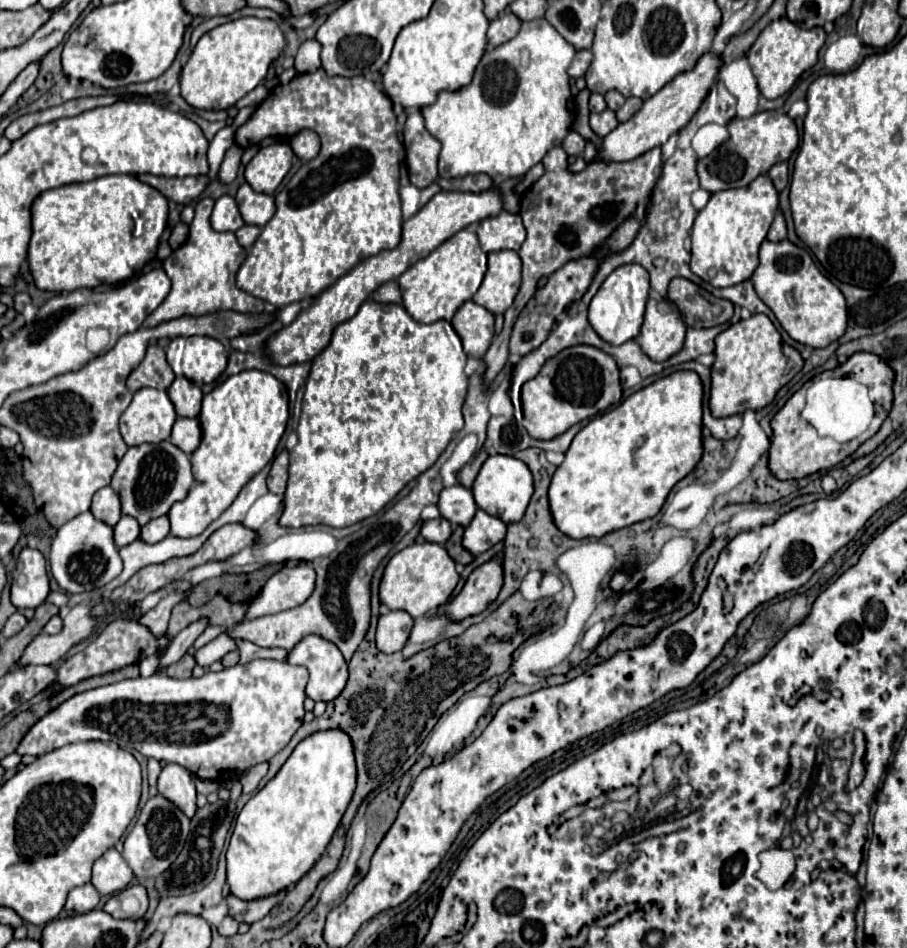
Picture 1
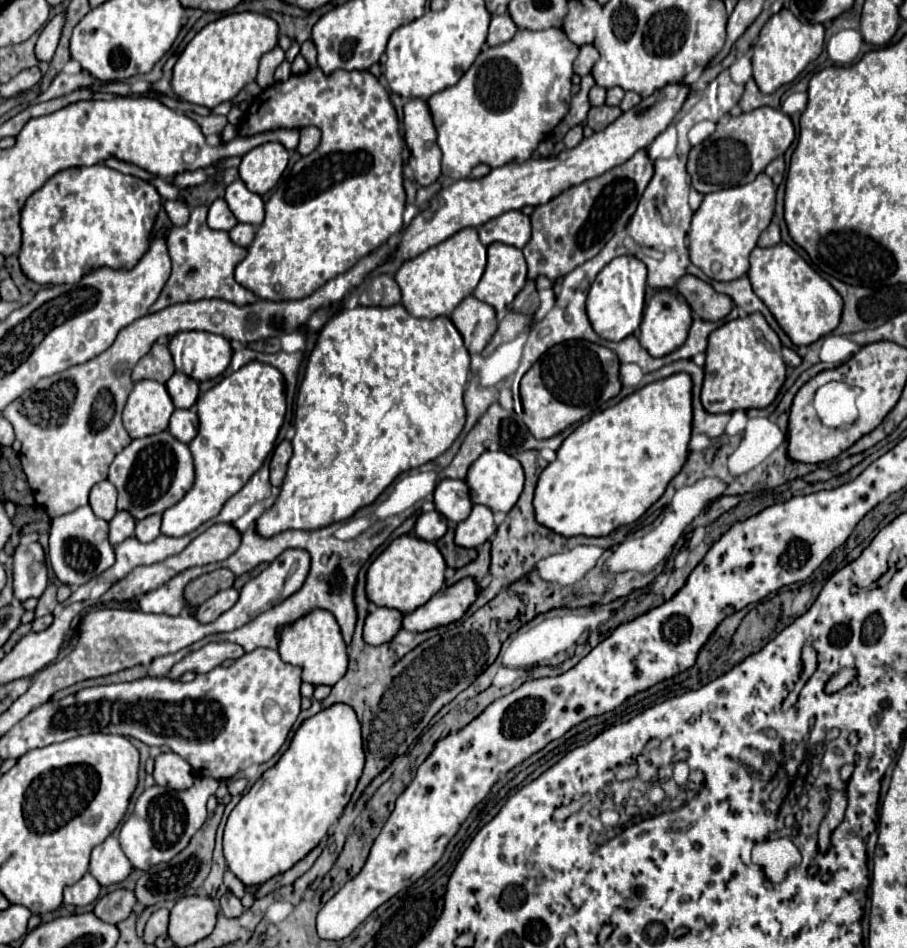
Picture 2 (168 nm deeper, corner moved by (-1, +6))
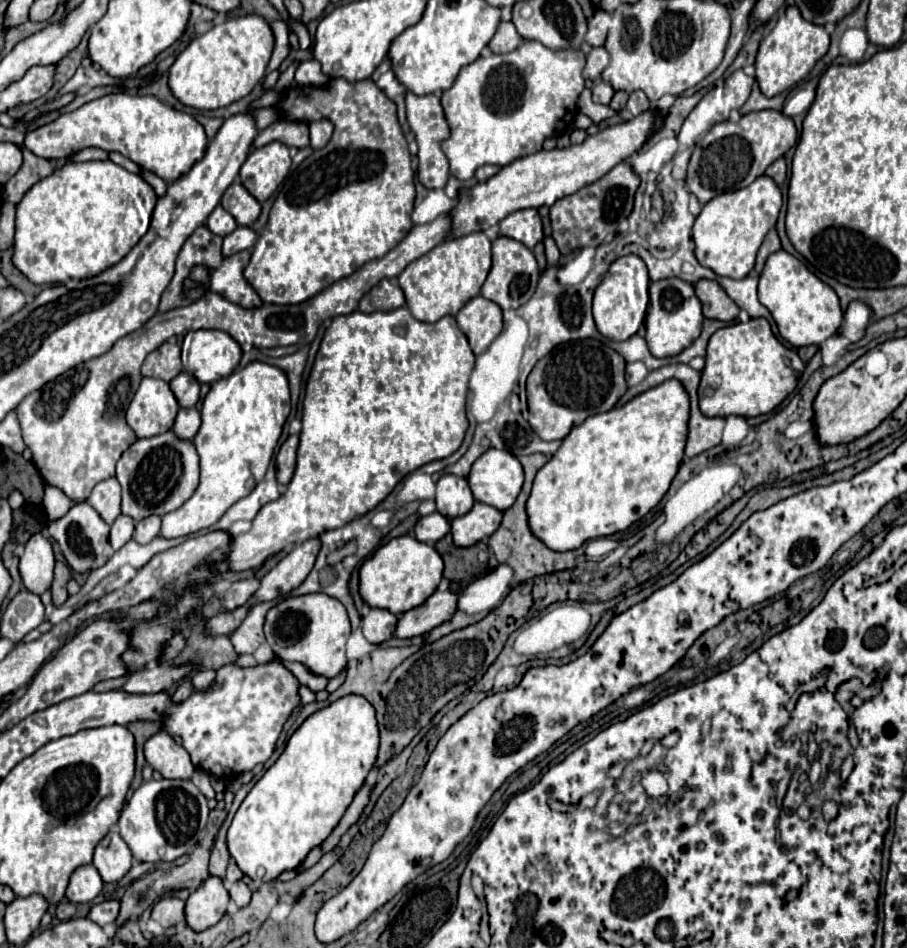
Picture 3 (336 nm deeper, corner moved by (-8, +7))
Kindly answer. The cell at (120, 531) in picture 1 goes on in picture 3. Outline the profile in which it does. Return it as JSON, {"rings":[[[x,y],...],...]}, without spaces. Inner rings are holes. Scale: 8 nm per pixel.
{"rings":[[[120,514],[114,524],[110,526],[110,546],[114,550],[120,550],[134,534],[134,520],[130,516]]]}

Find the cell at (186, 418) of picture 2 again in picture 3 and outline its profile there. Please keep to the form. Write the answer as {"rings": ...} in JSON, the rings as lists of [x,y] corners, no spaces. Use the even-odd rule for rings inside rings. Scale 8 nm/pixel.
{"rings":[[[180,408],[176,422],[174,422],[174,434],[182,440],[192,440],[200,428],[200,414],[196,408]]]}

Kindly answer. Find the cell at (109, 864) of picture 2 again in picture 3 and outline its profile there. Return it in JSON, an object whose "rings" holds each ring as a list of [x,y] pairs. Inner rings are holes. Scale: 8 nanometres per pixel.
{"rings":[[[112,828],[94,848],[92,864],[100,872],[104,882],[118,882],[132,866],[132,852],[118,834],[118,828]]]}

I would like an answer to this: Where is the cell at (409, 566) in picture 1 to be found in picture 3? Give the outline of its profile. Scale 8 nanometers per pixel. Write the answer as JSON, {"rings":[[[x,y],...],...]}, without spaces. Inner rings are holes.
{"rings":[[[398,536],[382,544],[362,566],[360,566],[360,596],[372,608],[382,608],[392,614],[406,612],[422,604],[442,580],[444,564],[434,546],[418,542],[412,536]]]}

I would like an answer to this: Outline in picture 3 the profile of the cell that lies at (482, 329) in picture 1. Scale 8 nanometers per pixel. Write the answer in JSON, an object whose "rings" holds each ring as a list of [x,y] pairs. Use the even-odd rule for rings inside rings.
{"rings":[[[476,296],[456,314],[456,322],[478,356],[502,332],[502,308],[492,300]]]}

